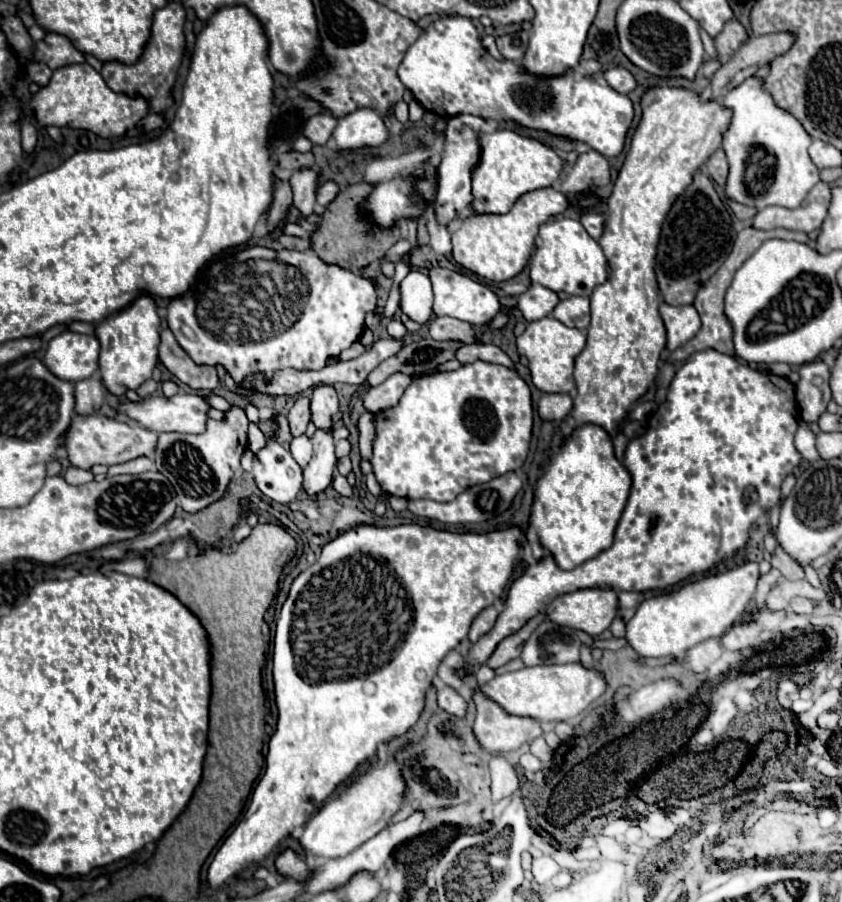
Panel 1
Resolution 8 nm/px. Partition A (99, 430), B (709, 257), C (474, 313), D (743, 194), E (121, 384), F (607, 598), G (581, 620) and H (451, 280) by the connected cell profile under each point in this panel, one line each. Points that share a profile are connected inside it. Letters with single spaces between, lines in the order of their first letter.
A
B
C H
D
E
F G

